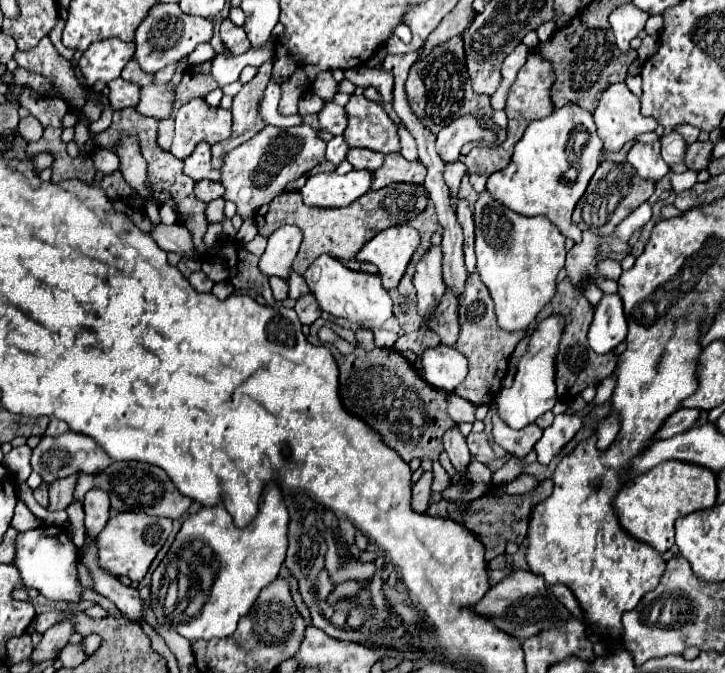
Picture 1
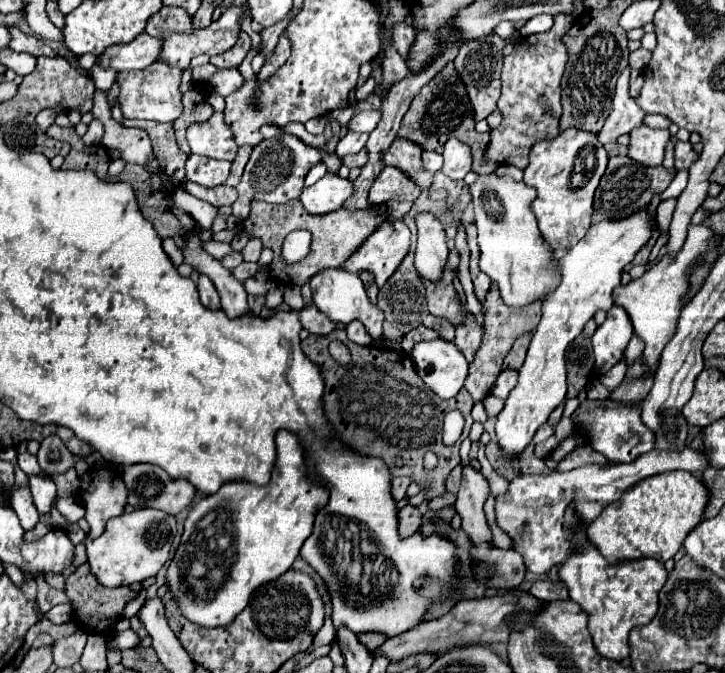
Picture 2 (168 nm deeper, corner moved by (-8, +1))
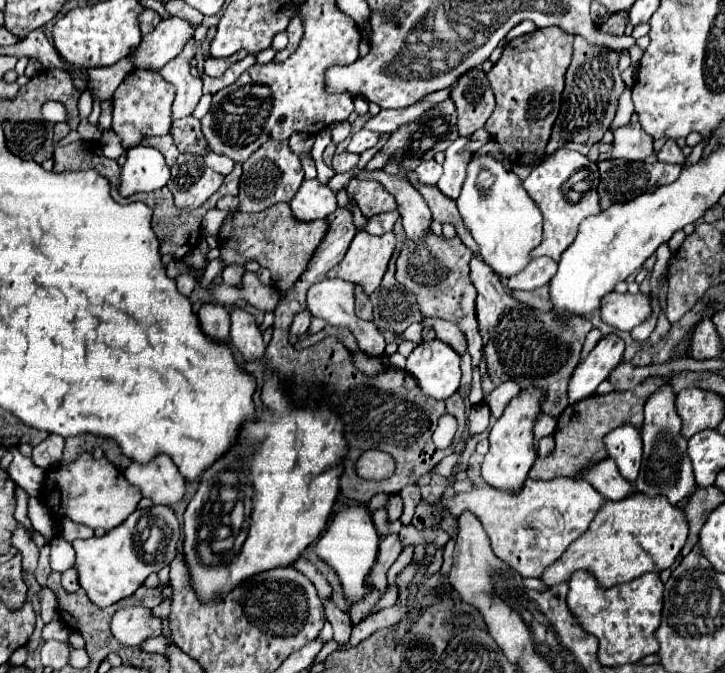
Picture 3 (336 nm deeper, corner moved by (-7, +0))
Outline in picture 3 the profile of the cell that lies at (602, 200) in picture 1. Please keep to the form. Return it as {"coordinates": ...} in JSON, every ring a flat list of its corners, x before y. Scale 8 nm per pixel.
{"coordinates":[[603,160,599,162,599,174,601,174,601,182,599,182,599,204,601,210,607,210,611,204,621,204,621,202,629,202,637,196,641,196,643,192,651,192,659,186,667,186,671,182,677,180,681,172,679,164,663,164,663,162,627,162,627,160]]}

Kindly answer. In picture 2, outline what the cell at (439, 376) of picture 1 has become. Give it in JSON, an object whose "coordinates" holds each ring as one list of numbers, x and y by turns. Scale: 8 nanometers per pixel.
{"coordinates":[[444,339,424,341,414,345,410,359,420,379,440,397,452,399,464,385,468,375,468,363,458,347]]}

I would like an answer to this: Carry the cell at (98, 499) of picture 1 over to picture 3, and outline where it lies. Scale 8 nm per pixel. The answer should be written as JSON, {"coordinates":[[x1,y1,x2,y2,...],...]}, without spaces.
{"coordinates":[[89,454,79,456,73,464,61,466,53,474,53,492,49,492,51,514,55,516,69,516,79,524,89,528,103,528,111,530,119,526,135,508,137,502,143,498,139,488,127,482,127,478,107,460,93,460]]}

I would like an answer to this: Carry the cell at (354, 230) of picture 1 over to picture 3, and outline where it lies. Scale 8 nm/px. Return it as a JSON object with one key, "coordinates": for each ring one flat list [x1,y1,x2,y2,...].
{"coordinates":[[275,204,259,214,243,214,243,212,229,214,219,232,219,242,221,242,219,248,225,264,233,262,245,264,247,260,257,260,263,268,271,270,273,286,279,292,287,292,307,270,309,260,313,258,327,230,329,230,327,220,313,220,311,224,299,224,299,220,291,216,289,204]]}

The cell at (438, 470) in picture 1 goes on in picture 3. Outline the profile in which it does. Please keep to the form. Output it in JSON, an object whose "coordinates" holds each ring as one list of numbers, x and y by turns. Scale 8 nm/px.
{"coordinates":[[399,494,390,495,384,509,387,512,389,522,399,520,403,513,403,503]]}

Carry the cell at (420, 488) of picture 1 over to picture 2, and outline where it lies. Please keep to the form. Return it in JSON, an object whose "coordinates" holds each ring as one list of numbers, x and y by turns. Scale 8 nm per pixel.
{"coordinates":[[406,505,406,507,400,511,400,537,404,539,404,537,414,535,416,529,418,529,418,525,420,525,420,521,422,521,420,511,418,511,416,507]]}

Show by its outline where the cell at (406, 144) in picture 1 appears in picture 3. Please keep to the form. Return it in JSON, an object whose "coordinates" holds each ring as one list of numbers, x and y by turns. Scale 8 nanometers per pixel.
{"coordinates":[[427,160,427,162,419,164,415,172,417,172,417,176,419,176,419,180,423,184,437,184,439,178,441,178,441,174,443,174,443,168,435,160]]}

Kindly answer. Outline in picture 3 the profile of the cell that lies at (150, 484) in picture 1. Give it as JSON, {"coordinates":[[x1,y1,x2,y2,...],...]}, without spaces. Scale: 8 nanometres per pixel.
{"coordinates":[[157,456,149,464,129,464,125,478,141,488,141,494,153,504,173,506,185,496,187,482,167,456]]}

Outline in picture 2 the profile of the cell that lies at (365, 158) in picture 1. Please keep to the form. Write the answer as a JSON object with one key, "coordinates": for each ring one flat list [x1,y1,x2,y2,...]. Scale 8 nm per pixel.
{"coordinates":[[362,149,362,151,358,151,356,155,346,155,346,157,342,157,342,165,346,165,346,167,362,167,364,163,368,161,368,151,366,149]]}

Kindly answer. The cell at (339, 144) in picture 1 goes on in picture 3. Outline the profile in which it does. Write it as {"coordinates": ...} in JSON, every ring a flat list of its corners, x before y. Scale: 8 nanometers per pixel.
{"coordinates":[[363,128,363,130,359,130,357,134,353,134,347,150,349,150,349,152,355,152,355,154,361,154,361,152,373,148,373,146,377,144,377,140,379,140,379,134,377,134,377,132,371,132,371,130,365,130,365,128]]}

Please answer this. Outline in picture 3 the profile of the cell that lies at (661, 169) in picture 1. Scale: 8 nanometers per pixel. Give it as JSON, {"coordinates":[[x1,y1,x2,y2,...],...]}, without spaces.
{"coordinates":[[627,124,615,130,615,148,609,154,599,154,599,160,607,158,623,158,623,160,639,160,643,162,653,154,653,142,647,132,643,132,641,124]]}

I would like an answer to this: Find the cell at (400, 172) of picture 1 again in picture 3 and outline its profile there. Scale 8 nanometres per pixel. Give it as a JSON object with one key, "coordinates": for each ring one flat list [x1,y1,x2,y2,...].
{"coordinates":[[353,178,347,184,347,192,351,198,357,200,357,206,367,218,381,212,395,210,395,198,391,198,391,194,383,188,383,184,377,184,377,180,363,182,363,180]]}

